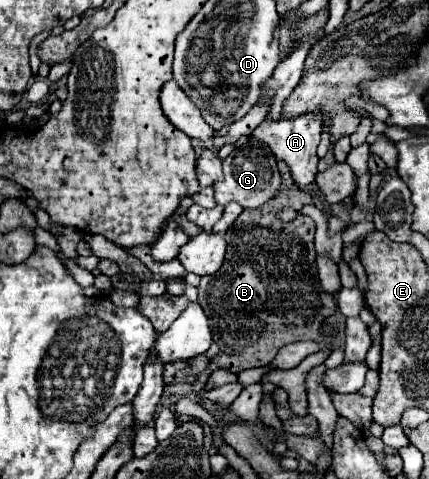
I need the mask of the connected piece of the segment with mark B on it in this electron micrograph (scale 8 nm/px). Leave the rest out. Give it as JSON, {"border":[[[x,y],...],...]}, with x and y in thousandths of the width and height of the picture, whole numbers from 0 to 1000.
{"border":[[[664,380],[650,405],[632,413],[632,422],[594,438],[566,438],[562,451],[548,459],[548,468],[524,484],[524,505],[529,505],[524,547],[501,576],[473,576],[464,593],[464,639],[473,639],[473,651],[483,656],[483,664],[492,664],[492,685],[501,685],[497,714],[510,718],[510,739],[492,747],[483,772],[459,781],[459,793],[450,802],[455,818],[473,814],[483,789],[506,768],[552,781],[576,768],[622,764],[641,747],[655,722],[674,714],[748,706],[753,668],[776,660],[781,651],[781,622],[748,605],[748,593],[739,580],[734,518],[730,518],[730,493],[734,493],[730,459],[706,447],[692,447],[683,463],[646,459],[646,443],[660,430],[683,430],[688,438],[697,438],[711,426],[730,426],[725,405],[692,397],[683,380],[678,384]]]}

